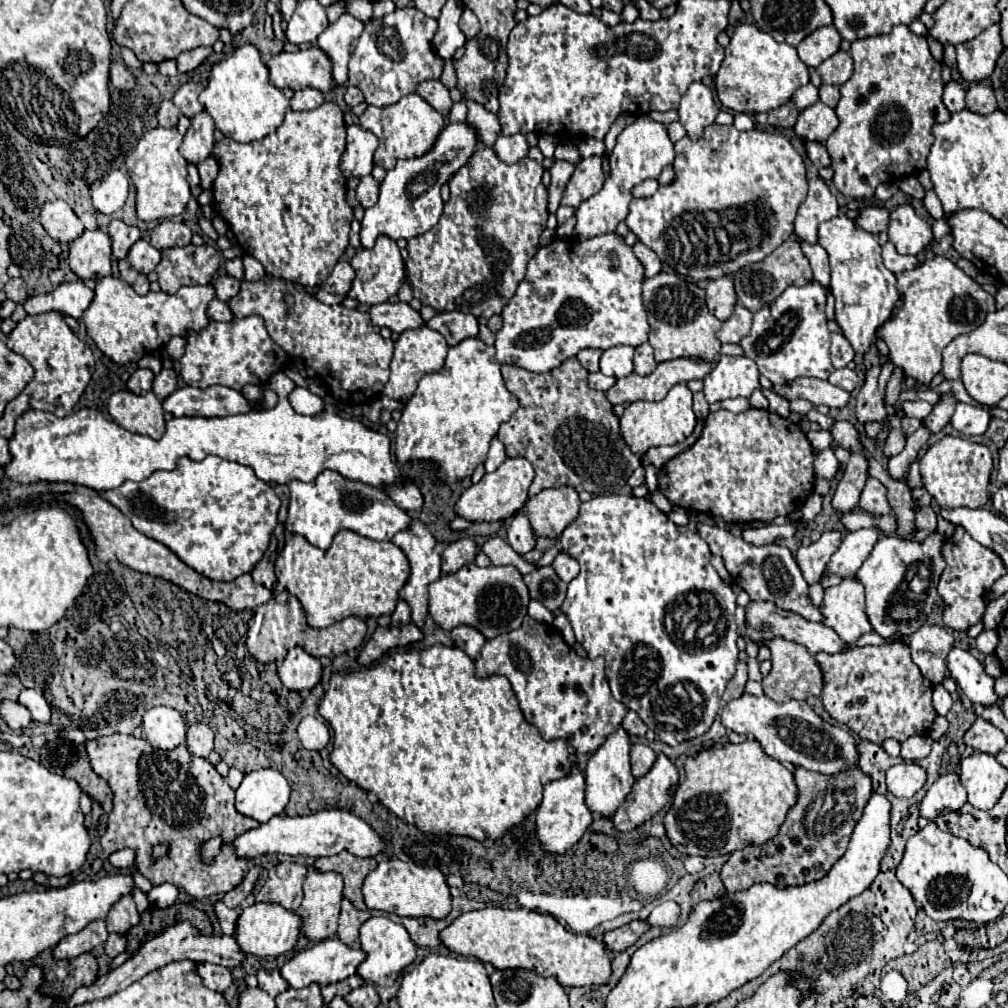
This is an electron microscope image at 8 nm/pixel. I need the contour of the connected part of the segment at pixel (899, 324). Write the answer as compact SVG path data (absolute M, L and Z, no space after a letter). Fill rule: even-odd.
M942 255L898 275L896 289L902 295L902 305L896 317L876 329L876 335L888 345L888 357L894 367L904 371L904 377L928 385L942 369L944 347L956 335L970 333L982 325L986 313L994 311L994 297Z

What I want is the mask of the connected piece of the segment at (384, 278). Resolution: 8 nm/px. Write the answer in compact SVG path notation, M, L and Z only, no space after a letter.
M380 235L372 249L360 247L356 251L356 255L352 257L350 265L354 267L356 275L347 295L350 298L358 299L360 303L366 303L366 305L378 305L378 303L388 301L388 297L396 295L398 287L404 281L404 261L400 257L400 249L398 249L396 241L392 241L386 235Z

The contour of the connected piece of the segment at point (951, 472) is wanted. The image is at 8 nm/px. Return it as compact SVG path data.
M946 435L934 443L920 459L920 475L926 491L936 499L942 509L970 507L980 509L988 503L988 481L992 471L992 453L986 445L972 443L962 437Z

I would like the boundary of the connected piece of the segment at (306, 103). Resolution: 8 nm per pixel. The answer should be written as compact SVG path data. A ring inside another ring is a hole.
M306 87L294 93L294 97L290 99L290 107L294 111L308 111L308 109L316 109L324 103L324 95L318 89Z

